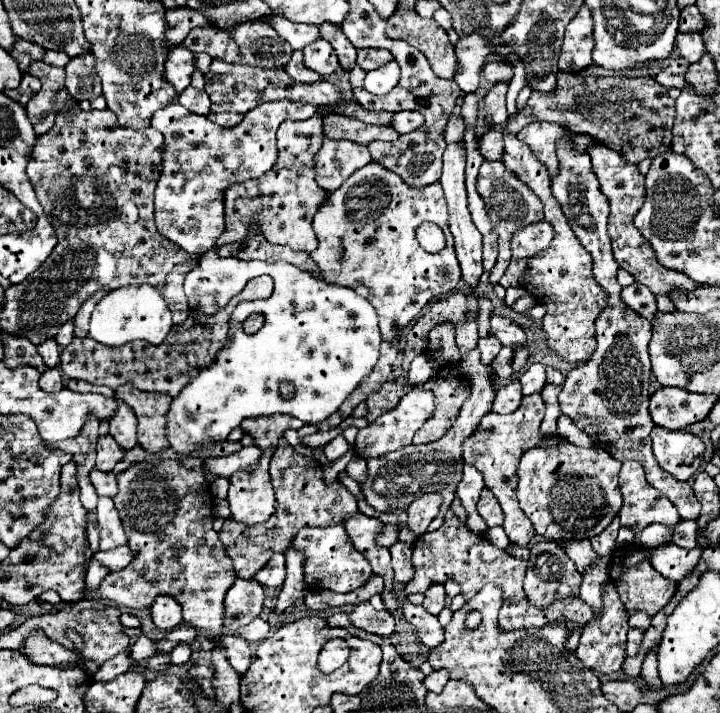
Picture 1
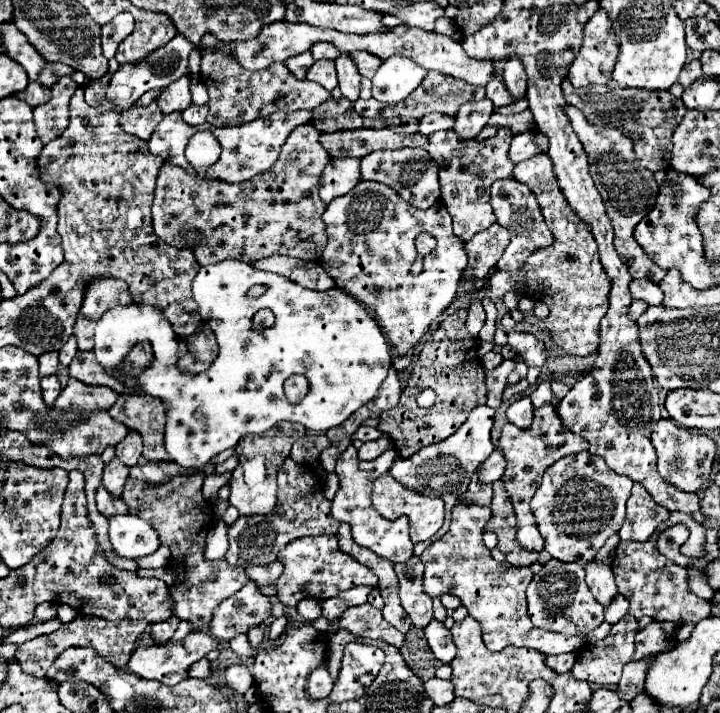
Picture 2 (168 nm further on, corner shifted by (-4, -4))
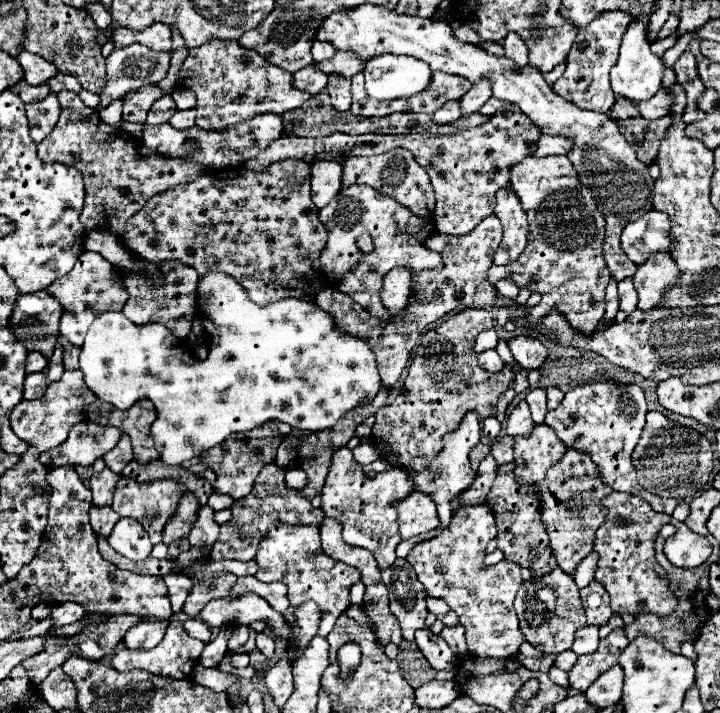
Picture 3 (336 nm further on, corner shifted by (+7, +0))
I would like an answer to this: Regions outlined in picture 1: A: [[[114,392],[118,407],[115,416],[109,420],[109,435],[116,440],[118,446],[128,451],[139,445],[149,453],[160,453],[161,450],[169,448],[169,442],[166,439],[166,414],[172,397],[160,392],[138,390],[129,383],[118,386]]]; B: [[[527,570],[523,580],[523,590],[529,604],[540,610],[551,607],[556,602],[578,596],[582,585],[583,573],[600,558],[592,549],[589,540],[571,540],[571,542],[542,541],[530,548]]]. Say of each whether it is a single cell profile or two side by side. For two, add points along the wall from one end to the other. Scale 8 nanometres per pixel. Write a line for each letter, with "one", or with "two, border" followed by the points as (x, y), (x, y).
A: two, border (117, 401), (124, 402), (135, 415), (137, 444)
B: two, border (557, 544), (571, 559), (582, 573)

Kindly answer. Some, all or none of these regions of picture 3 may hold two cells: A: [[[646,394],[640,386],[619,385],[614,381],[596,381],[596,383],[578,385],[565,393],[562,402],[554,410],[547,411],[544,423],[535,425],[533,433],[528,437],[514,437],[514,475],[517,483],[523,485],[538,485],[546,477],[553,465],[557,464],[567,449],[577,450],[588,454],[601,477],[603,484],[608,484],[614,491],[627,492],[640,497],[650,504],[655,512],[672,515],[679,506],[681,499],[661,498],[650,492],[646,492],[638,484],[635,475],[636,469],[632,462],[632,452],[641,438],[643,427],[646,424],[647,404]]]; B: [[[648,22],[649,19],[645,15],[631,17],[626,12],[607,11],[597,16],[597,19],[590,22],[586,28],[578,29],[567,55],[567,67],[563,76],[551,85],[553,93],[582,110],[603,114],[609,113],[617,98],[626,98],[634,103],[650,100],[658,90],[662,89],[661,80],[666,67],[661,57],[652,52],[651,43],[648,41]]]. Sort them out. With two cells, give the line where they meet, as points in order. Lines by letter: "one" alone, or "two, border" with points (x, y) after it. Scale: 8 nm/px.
A: two, border (544, 422), (555, 435), (568, 448)
B: two, border (634, 17), (624, 31), (616, 61), (609, 71), (609, 85), (617, 97)

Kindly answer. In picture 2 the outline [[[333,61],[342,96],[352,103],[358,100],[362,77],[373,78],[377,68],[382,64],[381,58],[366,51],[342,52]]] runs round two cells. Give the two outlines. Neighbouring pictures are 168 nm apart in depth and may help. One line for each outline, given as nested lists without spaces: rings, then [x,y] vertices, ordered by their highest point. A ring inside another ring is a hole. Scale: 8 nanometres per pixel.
[[[356,51],[351,52],[350,56],[353,63],[356,63],[360,75],[364,76],[364,78],[373,78],[377,68],[382,64],[381,58],[370,54],[370,52]]]
[[[342,52],[333,61],[337,70],[338,86],[342,91],[342,96],[355,103],[355,100],[358,100],[359,97],[360,81],[363,76],[360,75],[356,63],[351,60],[350,53]]]

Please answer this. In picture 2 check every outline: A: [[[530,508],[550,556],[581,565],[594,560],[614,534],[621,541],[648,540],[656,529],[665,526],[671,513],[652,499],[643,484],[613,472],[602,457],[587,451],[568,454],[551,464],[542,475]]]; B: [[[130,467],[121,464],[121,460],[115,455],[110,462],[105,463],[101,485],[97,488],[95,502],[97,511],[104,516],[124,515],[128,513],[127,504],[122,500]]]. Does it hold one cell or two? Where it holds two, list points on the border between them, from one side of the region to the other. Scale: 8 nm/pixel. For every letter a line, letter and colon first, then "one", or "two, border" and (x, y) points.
A: two, border (635, 483), (627, 497), (623, 522), (617, 533)
B: two, border (100, 485), (111, 495), (120, 497)

